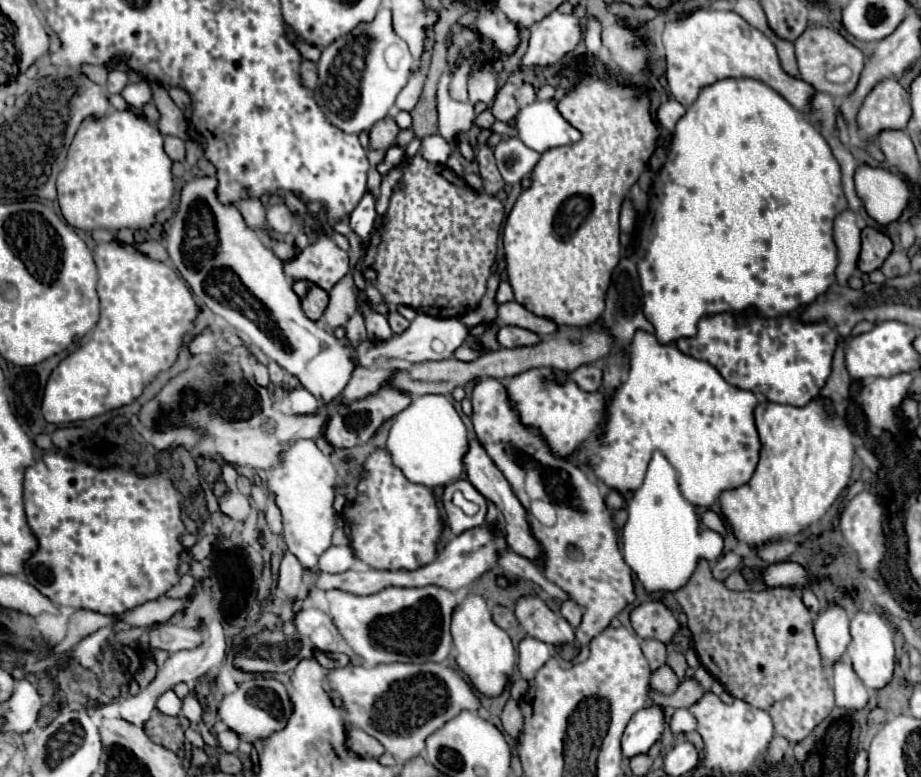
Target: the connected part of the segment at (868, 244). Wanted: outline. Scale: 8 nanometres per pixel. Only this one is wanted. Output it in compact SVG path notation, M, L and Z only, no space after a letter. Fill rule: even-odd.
M871 226L863 228L861 238L863 238L863 248L861 248L857 266L861 272L873 272L873 270L881 268L885 258L891 254L893 242L887 234L883 234Z

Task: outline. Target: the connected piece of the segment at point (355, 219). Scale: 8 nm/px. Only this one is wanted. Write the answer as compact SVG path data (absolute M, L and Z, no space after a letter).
M367 192L363 200L357 204L357 208L351 212L351 228L355 230L355 234L361 236L361 242L367 244L373 226L375 226L375 196Z

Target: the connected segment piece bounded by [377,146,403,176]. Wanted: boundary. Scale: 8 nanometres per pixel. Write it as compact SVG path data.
M397 146L389 148L389 150L385 152L385 160L377 166L379 174L381 174L381 176L385 176L385 174L387 174L393 166L397 166L401 160L403 160L403 150L401 150L401 148L397 148Z

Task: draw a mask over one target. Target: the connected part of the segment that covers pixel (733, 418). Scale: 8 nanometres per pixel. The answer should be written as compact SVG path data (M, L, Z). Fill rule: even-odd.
M647 332L635 334L629 354L629 378L625 384L621 384L621 388L609 404L605 404L605 396L601 392L583 394L573 382L565 382L563 386L553 384L545 380L541 370L529 370L513 376L507 386L509 398L513 400L513 408L519 412L523 424L541 428L543 436L547 438L551 450L557 456L569 458L577 450L585 448L587 466L591 466L607 486L619 490L621 494L637 490L641 486L645 468L649 464L647 458L651 458L655 450L663 452L669 464L675 468L675 472L679 474L681 492L693 506L709 508L723 490L747 484L755 472L761 450L753 416L753 410L757 406L755 394L731 386L709 362L683 354L681 350L677 350L675 344L659 344L655 336ZM603 416L607 416L607 430L605 434L599 434L599 422Z

